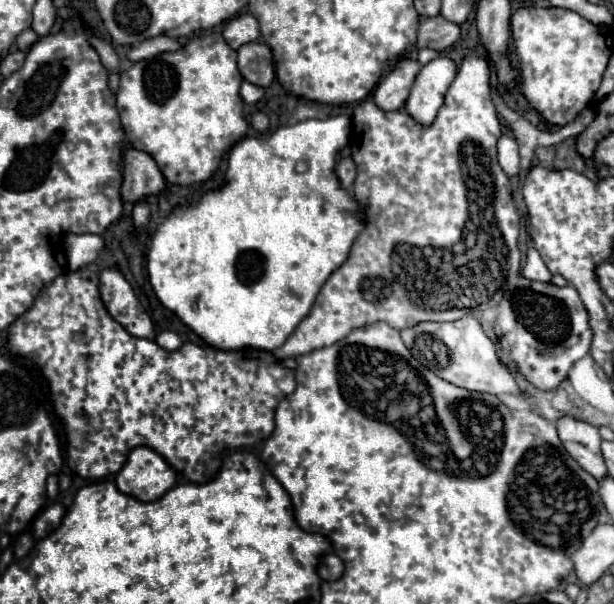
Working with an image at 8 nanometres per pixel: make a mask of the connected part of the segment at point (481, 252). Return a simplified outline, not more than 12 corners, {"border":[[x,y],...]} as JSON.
{"border":[[489,60],[429,128],[353,110],[367,222],[279,360],[503,298]]}

